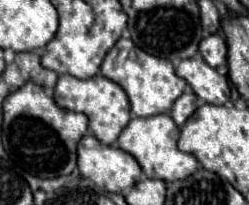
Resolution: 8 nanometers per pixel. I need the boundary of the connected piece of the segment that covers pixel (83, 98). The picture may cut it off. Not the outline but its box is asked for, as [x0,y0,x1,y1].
[54,75,130,145]

